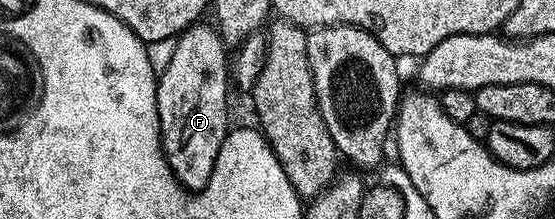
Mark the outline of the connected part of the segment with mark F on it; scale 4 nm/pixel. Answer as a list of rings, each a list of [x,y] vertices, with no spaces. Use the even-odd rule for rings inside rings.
[[[196,24],[179,35],[173,60],[158,75],[157,112],[163,154],[175,179],[186,190],[204,190],[216,177],[215,165],[227,138],[228,47],[214,25]]]

